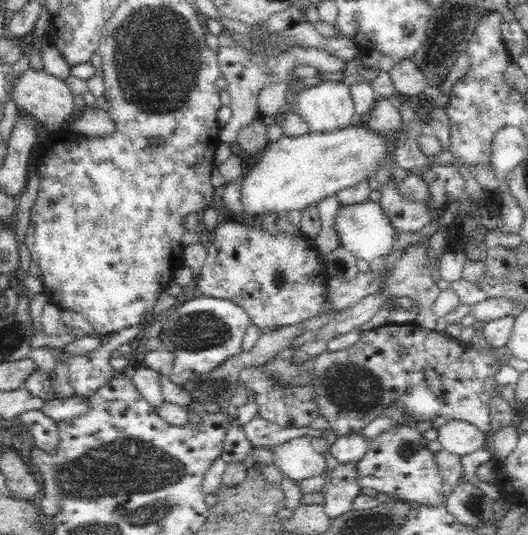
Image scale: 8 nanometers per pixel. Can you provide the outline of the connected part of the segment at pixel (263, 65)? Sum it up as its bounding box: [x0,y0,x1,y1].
[217,33,347,144]

